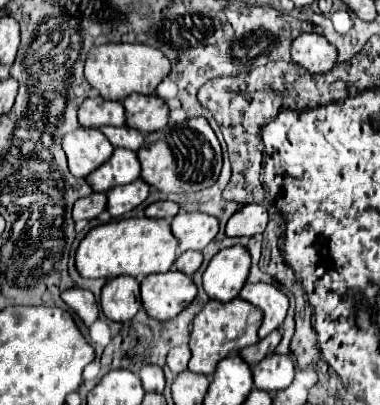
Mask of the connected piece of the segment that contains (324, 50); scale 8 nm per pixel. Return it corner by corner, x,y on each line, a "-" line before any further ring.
299,34
291,44
291,58
309,72
329,72
337,64
337,48
321,34

